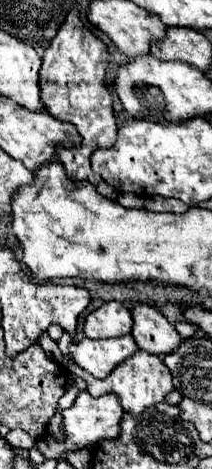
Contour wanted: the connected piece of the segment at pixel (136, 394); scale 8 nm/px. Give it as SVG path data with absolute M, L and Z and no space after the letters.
M138 351L136 357L132 357L132 361L124 361L124 365L116 367L106 379L96 379L76 364L69 365L66 370L70 379L80 377L86 381L86 391L92 397L100 397L104 393L116 393L116 397L120 401L120 407L128 415L144 413L146 409L162 403L164 397L172 391L170 369L164 365L164 361L160 357L152 357L150 353L142 353L142 351Z

